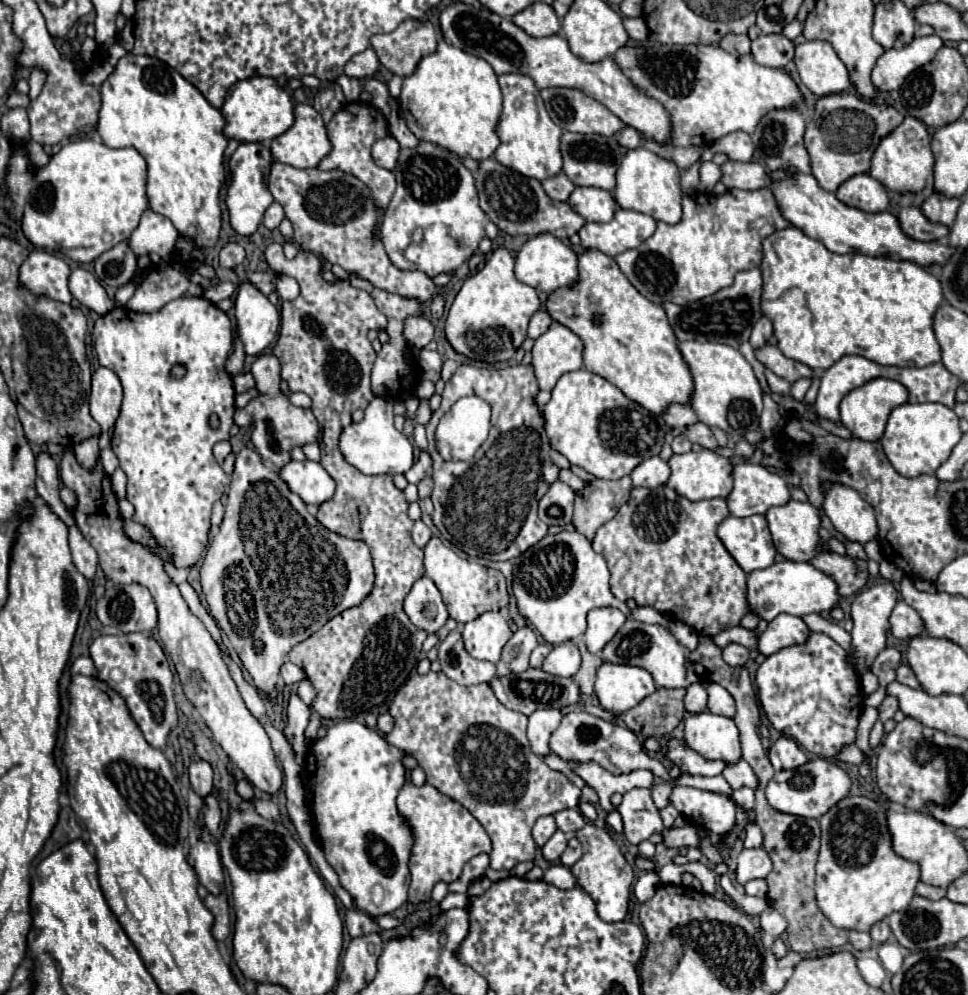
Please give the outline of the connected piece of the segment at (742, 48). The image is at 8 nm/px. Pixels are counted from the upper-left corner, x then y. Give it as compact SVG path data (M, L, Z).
M726 34L718 46L730 54L750 54L750 38L746 34Z

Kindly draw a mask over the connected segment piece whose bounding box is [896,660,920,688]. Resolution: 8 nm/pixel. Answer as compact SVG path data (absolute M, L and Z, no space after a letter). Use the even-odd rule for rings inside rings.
M902 660L902 664L900 664L898 670L896 670L896 680L898 680L900 684L910 686L910 688L920 688L920 686L918 686L918 680L914 678L914 672L912 672L910 666L904 664L904 662L906 662L906 660Z

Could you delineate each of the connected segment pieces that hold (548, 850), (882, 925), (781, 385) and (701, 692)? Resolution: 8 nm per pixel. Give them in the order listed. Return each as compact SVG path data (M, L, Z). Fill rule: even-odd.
M558 830L558 832L542 846L542 856L544 856L548 862L556 862L556 860L560 860L566 844L568 844L568 836Z
M878 922L878 924L874 924L872 926L872 930L870 930L870 936L872 936L872 940L876 942L876 944L882 944L882 942L886 942L888 938L890 938L890 926L888 926L888 922Z
M765 368L764 373L765 373L765 377L768 382L768 385L774 393L781 394L781 393L790 392L792 383L788 382L787 380L784 380L783 378L776 376L772 371L770 371L767 368Z
M692 684L688 686L688 692L686 692L686 698L684 698L684 706L690 714L698 714L698 712L704 712L706 710L706 690L702 684Z

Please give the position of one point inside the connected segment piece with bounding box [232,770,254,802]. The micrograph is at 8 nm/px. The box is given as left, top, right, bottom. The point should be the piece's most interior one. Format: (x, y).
(243, 788)

